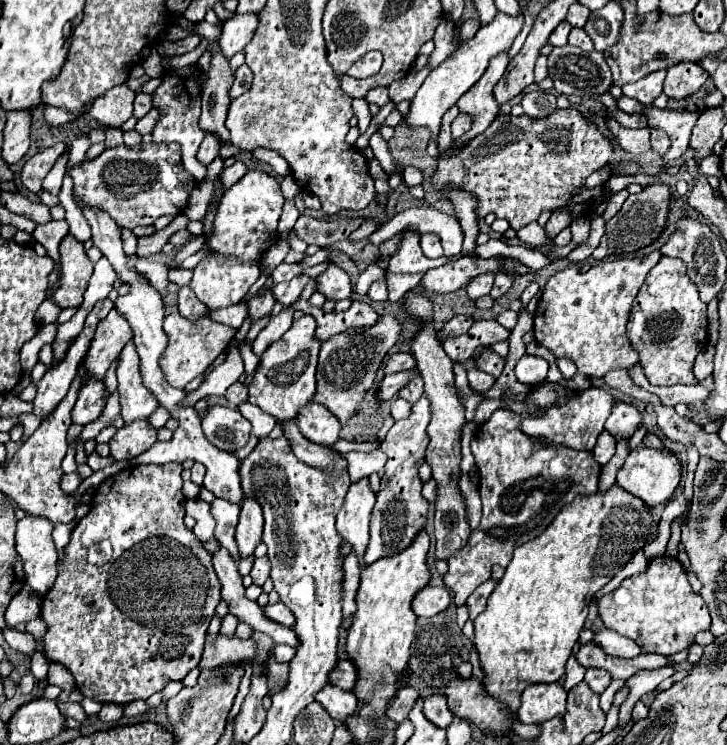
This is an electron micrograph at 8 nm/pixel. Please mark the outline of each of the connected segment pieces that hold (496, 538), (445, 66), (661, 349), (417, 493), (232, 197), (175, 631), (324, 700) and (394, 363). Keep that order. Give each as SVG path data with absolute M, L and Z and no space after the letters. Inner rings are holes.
M499 408L477 428L471 440L471 452L479 472L483 518L479 528L471 530L467 544L447 560L449 570L443 576L443 584L457 606L465 604L469 594L491 578L495 564L505 568L513 558L513 550L539 536L575 496L591 496L597 492L601 466L593 460L591 452L543 446L521 434L519 424L521 418L517 418L517 414Z
M499 12L497 18L491 24L479 28L479 32L469 42L465 42L457 52L453 52L437 68L433 68L431 74L425 78L425 82L421 84L421 88L417 90L417 94L411 100L409 112L405 116L407 126L411 126L411 128L427 126L433 132L433 136L437 136L439 128L441 128L443 114L451 106L455 106L455 102L483 76L483 72L485 72L485 68L489 64L489 58L493 58L493 54L499 54L499 52L511 48L513 38L521 32L521 26L523 26L523 16L509 18L507 14Z
M663 256L647 274L643 286L639 288L639 294L635 296L635 302L631 306L629 324L627 324L627 336L633 344L633 348L641 356L641 366L645 370L647 380L653 386L675 386L675 384L697 384L693 376L693 360L695 356L707 346L707 304L699 300L697 286L689 280L685 272L685 262Z
M422 396L413 404L413 414L407 420L397 420L381 444L389 460L385 464L387 474L381 480L381 490L377 494L377 504L373 508L373 516L369 524L371 538L363 556L365 564L373 564L379 558L387 558L403 552L427 524L429 502L421 496L423 484L417 476L415 462L425 458L425 446L429 444L425 430L430 422L430 412L430 408L426 408L426 397Z
M259 168L249 170L237 184L233 184L233 188L225 190L213 220L211 238L205 246L213 256L203 258L193 268L193 278L189 282L189 288L209 310L221 310L241 302L249 288L259 280L259 260L267 248L275 244L283 202L285 198L279 182Z
M179 462L169 464L141 464L141 466L129 466L115 476L107 478L93 494L93 502L89 504L89 514L79 520L71 534L71 542L65 548L65 560L57 564L59 576L53 588L45 594L41 602L41 618L47 622L47 634L45 634L45 656L53 662L61 662L75 678L77 690L101 704L113 702L113 704L129 704L133 700L147 700L151 694L161 692L165 684L171 680L183 680L189 670L197 668L201 660L201 646L205 640L205 632L209 626L209 618L215 612L215 606L221 600L221 586L217 582L211 554L203 548L203 544L195 538L191 530L185 528L185 496L181 492L183 480L181 480L183 466Z
M327 684L315 694L315 700L329 712L335 726L341 726L345 718L357 708L357 698L351 692L345 692L333 684Z
M397 352L397 354L389 356L383 370L385 370L385 374L393 374L393 372L401 372L401 370L411 370L411 368L415 368L413 356L407 352Z

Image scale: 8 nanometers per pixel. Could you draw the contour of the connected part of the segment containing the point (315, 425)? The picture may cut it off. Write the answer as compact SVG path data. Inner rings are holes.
M309 402L297 412L297 424L307 440L323 446L333 444L339 438L339 430L341 430L337 418L333 418L333 414L325 410L325 406L313 402Z

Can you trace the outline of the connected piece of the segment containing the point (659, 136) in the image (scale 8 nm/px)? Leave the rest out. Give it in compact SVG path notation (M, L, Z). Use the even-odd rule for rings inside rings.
M651 130L651 146L655 148L655 152L659 152L661 156L665 156L667 154L667 150L669 150L669 146L671 146L671 140L669 140L669 136L663 132L663 130Z

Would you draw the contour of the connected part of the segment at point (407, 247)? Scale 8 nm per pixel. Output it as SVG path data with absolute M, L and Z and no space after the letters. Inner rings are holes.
M407 231L403 240L401 240L401 248L391 256L389 262L389 272L397 272L397 274L407 274L407 272L427 272L431 268L444 265L445 263L456 260L465 256L460 252L456 256L442 256L437 259L430 259L421 252L419 246L420 234L417 231Z

